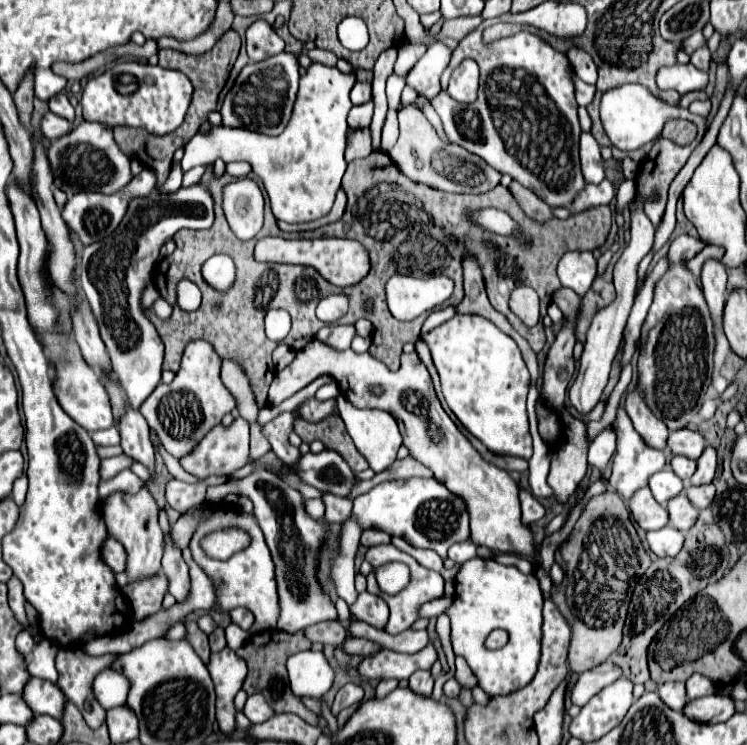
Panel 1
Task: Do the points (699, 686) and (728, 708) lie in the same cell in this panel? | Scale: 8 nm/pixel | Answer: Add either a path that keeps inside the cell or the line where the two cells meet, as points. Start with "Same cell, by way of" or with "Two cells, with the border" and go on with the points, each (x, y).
Two cells, with the border (690, 701), (718, 693)

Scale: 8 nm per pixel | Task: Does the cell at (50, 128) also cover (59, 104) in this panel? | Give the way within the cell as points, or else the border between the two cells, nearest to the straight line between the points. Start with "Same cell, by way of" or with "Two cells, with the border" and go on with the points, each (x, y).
Two cells, with the border (50, 111), (53, 112), (53, 114), (58, 114), (59, 116), (66, 118), (68, 121), (72, 121)

